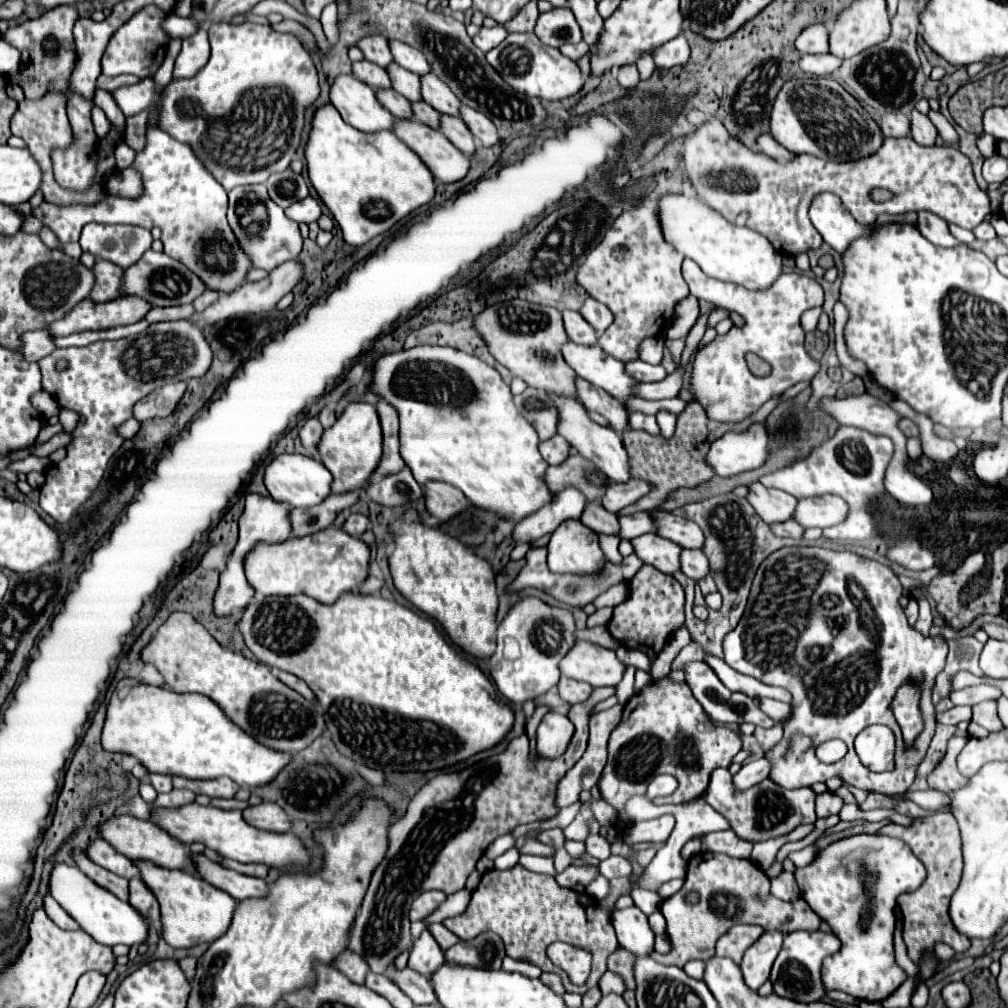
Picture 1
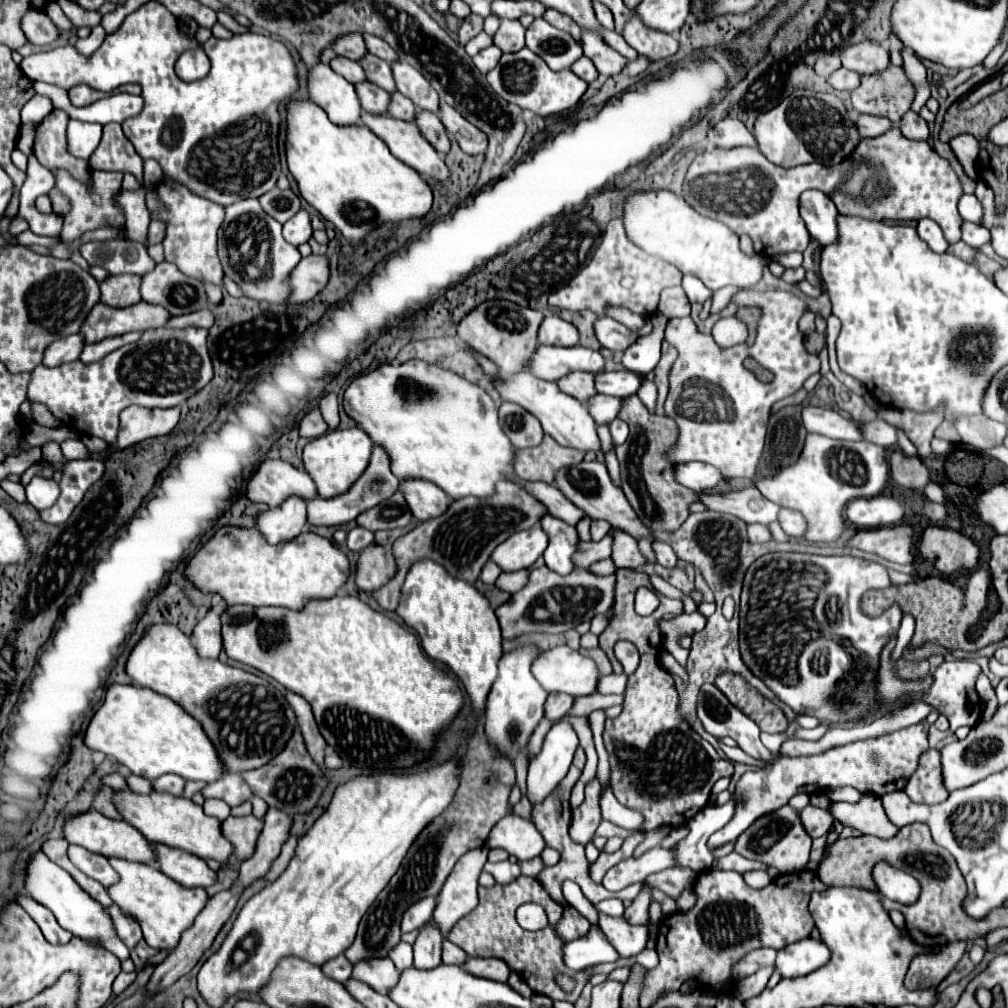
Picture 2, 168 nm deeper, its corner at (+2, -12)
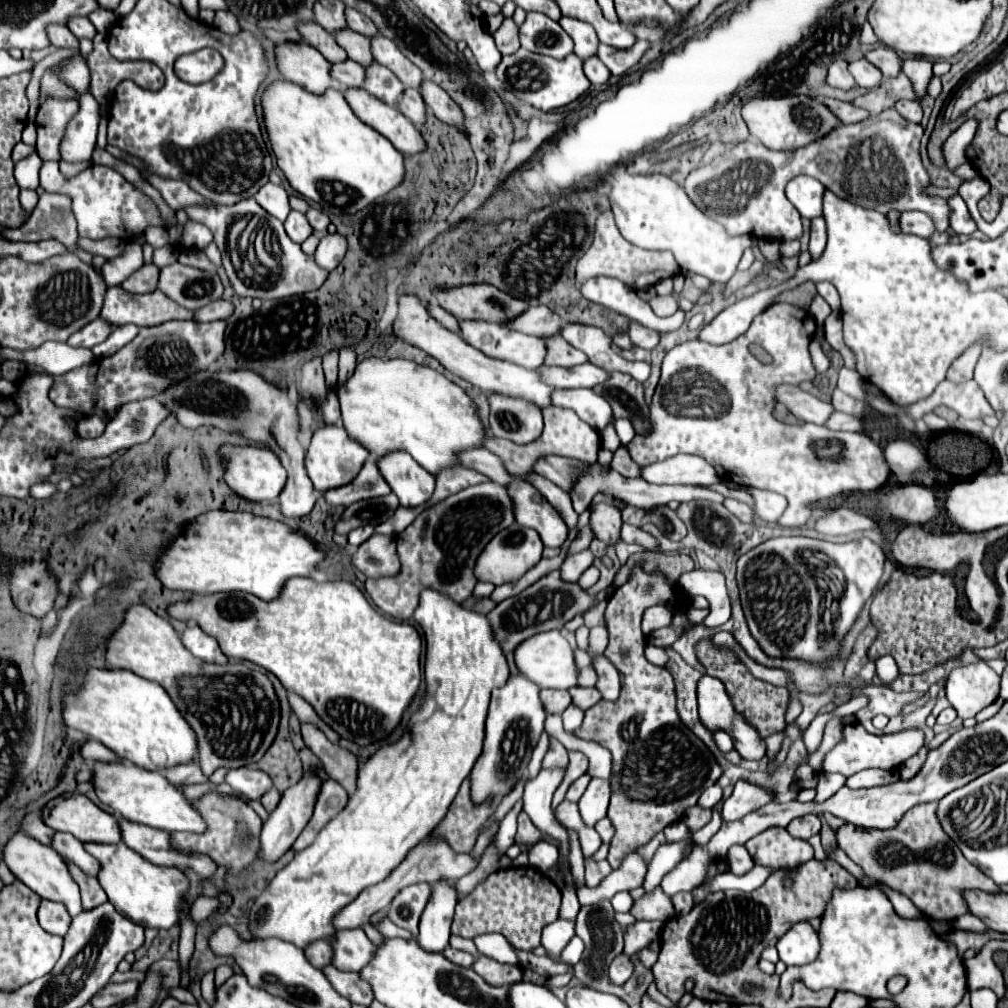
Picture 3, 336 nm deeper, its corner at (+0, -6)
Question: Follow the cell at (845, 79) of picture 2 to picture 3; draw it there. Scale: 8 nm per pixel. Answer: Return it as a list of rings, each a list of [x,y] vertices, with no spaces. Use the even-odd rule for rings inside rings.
[[[857,59],[857,61],[851,61],[849,63],[849,73],[853,75],[855,83],[859,87],[865,87],[865,89],[873,89],[879,85],[879,81],[883,79],[881,71],[877,67],[873,67],[869,61],[865,59]]]

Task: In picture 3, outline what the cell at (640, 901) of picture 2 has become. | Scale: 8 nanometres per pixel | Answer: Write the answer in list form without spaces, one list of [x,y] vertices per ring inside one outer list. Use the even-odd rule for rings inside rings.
[[[687,837],[683,841],[677,841],[677,843],[663,843],[651,863],[649,863],[649,869],[647,869],[647,875],[645,875],[645,881],[643,881],[643,889],[645,893],[653,893],[655,887],[659,887],[661,879],[673,871],[685,857],[687,857],[687,847],[693,845],[693,837]]]

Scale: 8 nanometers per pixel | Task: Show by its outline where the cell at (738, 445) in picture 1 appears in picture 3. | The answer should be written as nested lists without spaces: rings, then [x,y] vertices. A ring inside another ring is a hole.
[[[675,455],[643,467],[643,479],[659,485],[713,485],[715,469],[697,455]]]

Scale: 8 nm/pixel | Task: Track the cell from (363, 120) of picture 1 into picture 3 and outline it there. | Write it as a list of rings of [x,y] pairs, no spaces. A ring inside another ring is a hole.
[[[283,43],[277,47],[277,65],[283,77],[309,93],[323,95],[327,89],[337,89],[345,93],[341,85],[331,75],[331,63],[311,47],[309,43]]]

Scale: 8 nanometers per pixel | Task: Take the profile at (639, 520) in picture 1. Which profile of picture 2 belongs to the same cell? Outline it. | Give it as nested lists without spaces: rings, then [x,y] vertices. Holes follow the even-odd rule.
[[[603,537],[599,543],[593,541],[579,541],[575,551],[575,569],[587,569],[591,563],[611,557],[611,537]]]

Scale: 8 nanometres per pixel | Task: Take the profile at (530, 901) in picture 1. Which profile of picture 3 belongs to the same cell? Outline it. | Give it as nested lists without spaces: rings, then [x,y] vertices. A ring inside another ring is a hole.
[[[511,867],[491,873],[467,897],[457,901],[453,917],[453,935],[473,939],[485,933],[501,933],[519,951],[533,951],[541,945],[541,929],[559,917],[561,891],[557,885],[533,867]]]

